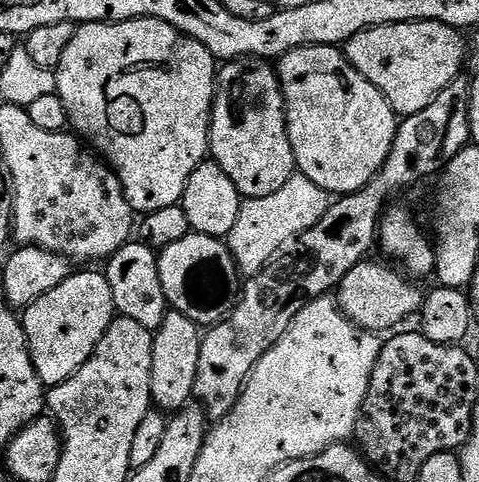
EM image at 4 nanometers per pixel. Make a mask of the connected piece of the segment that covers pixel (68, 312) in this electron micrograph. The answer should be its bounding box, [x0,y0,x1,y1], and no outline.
[21,271,116,386]

